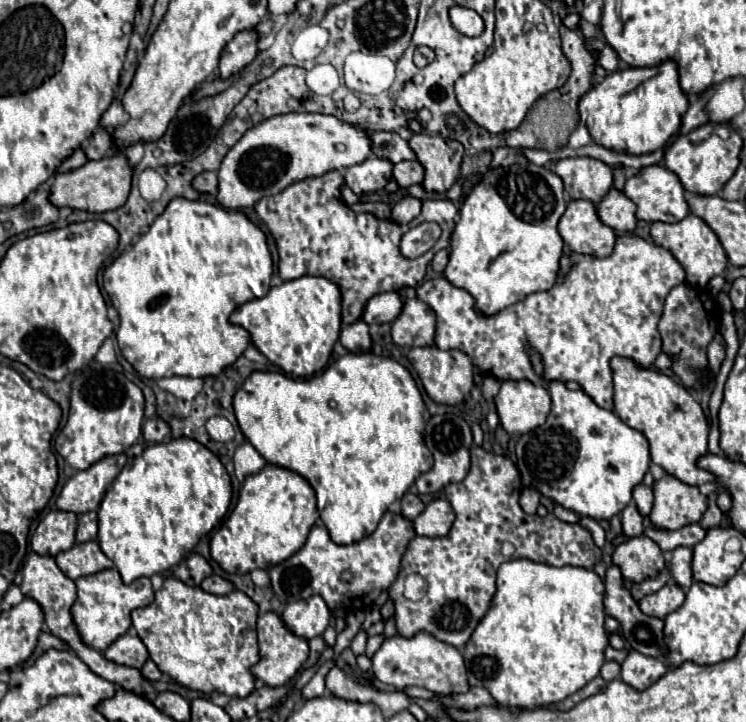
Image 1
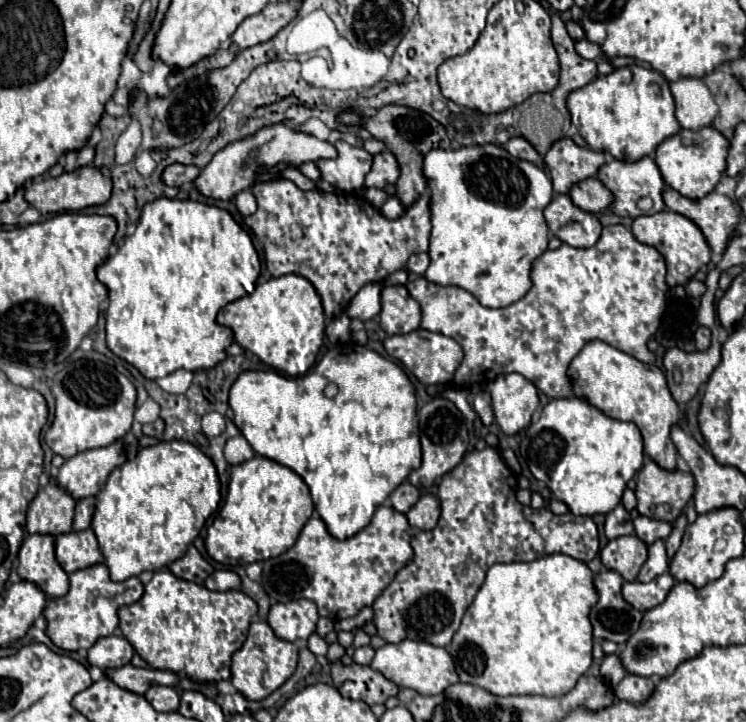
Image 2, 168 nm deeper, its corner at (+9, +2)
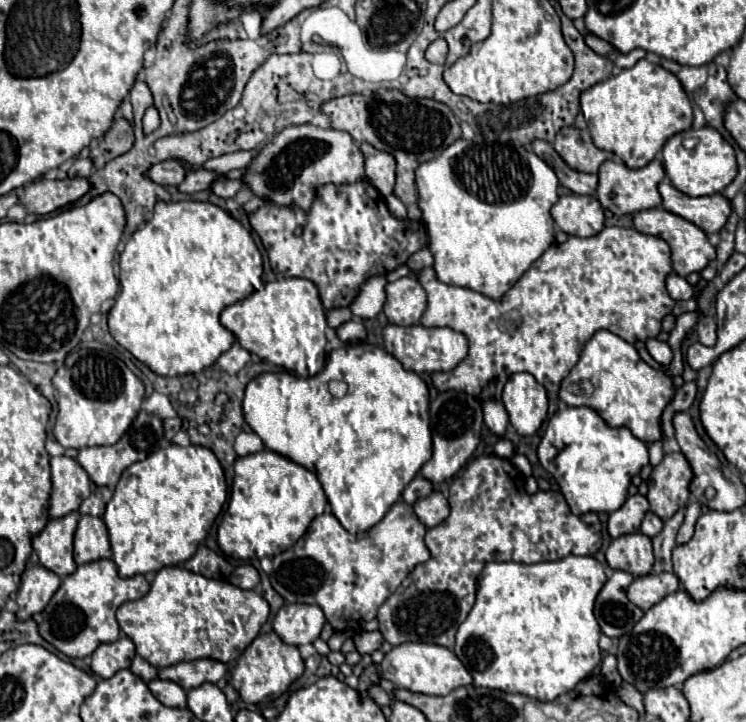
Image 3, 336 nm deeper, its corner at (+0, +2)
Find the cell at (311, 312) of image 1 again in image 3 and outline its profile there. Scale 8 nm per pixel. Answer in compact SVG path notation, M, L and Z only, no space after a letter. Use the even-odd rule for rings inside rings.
M283 278L265 284L245 300L227 306L221 312L221 324L233 332L237 342L261 360L283 366L297 376L309 378L320 372L326 360L325 310L317 288L305 278Z

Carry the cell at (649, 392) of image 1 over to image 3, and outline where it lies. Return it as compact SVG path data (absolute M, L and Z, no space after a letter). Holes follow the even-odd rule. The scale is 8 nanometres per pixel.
M597 330L587 340L587 344L583 346L579 360L573 366L573 370L569 372L569 376L561 382L559 398L567 406L589 406L589 408L593 408L611 428L625 426L639 440L655 442L655 440L663 438L659 418L663 414L663 408L673 398L673 384L671 384L671 378L665 376L663 370L649 366L639 356L639 352L635 350L633 344L625 342L623 338L619 338L617 334L613 334L609 330ZM579 380L589 380L595 386L591 396L585 396L585 394L575 396L569 390L569 386L573 382L579 382Z

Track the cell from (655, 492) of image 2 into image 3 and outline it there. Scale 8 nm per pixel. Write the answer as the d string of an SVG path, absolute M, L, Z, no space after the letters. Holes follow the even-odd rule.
M681 452L665 454L665 458L653 468L647 484L647 500L651 504L651 512L663 520L671 518L677 508L687 504L691 478L691 466Z

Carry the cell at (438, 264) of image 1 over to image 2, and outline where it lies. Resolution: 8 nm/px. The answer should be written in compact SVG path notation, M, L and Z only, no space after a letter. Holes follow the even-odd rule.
M422 252L422 254L412 254L412 256L410 256L410 260L408 260L406 270L410 270L410 272L414 272L414 274L422 276L422 274L426 272L428 264L430 264L430 256L428 256L426 252Z

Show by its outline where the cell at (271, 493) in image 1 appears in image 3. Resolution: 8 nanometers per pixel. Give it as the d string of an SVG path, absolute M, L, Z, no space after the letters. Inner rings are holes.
M261 450L235 460L231 500L219 524L219 548L235 560L275 556L291 548L307 530L313 518L325 512L327 496L313 472L289 458Z

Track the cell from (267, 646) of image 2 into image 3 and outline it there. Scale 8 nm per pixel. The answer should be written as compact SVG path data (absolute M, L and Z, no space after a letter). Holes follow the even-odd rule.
M269 632L269 634L257 636L247 646L247 650L239 656L239 660L235 662L235 666L231 670L229 684L235 688L239 698L247 704L271 702L271 700L279 698L283 692L287 692L291 682L295 682L303 674L303 670L305 670L303 658L301 658L297 646L285 644L275 632Z

